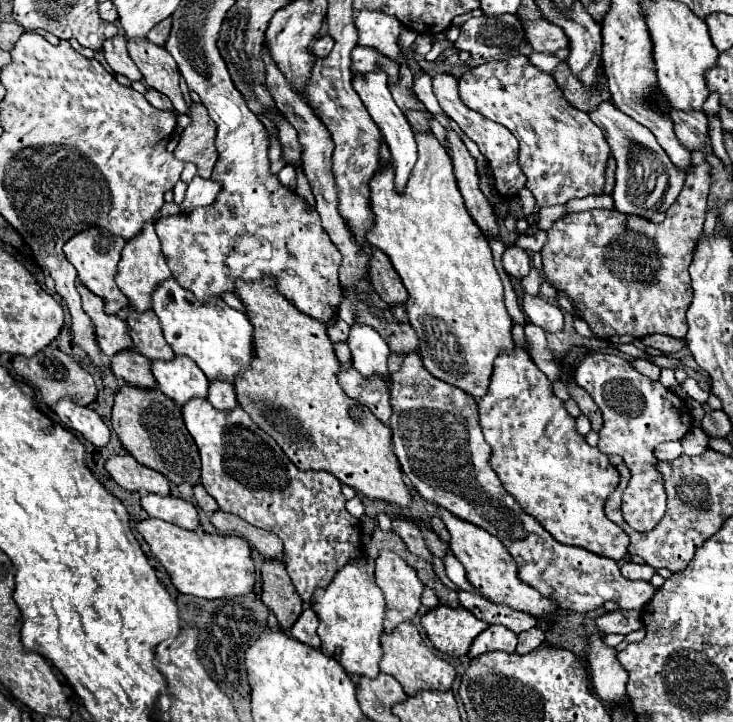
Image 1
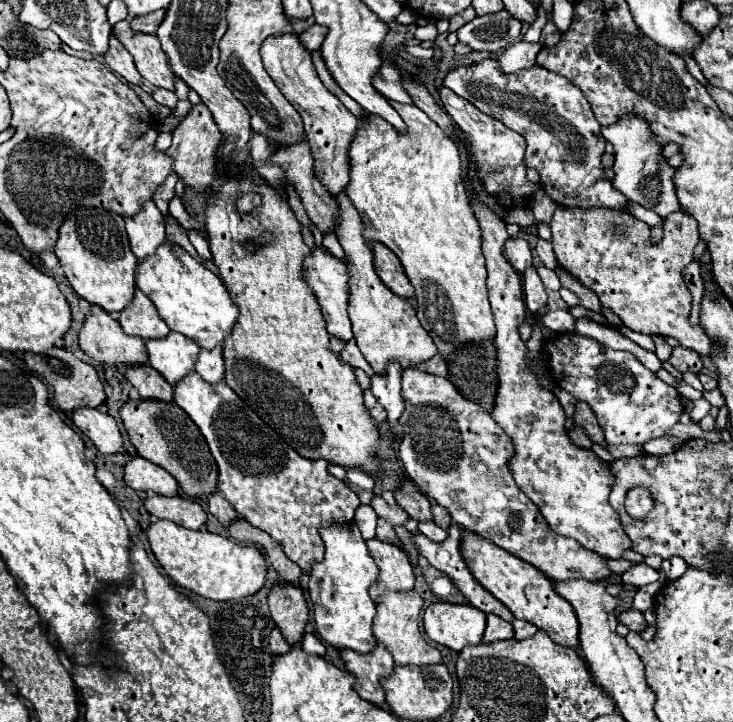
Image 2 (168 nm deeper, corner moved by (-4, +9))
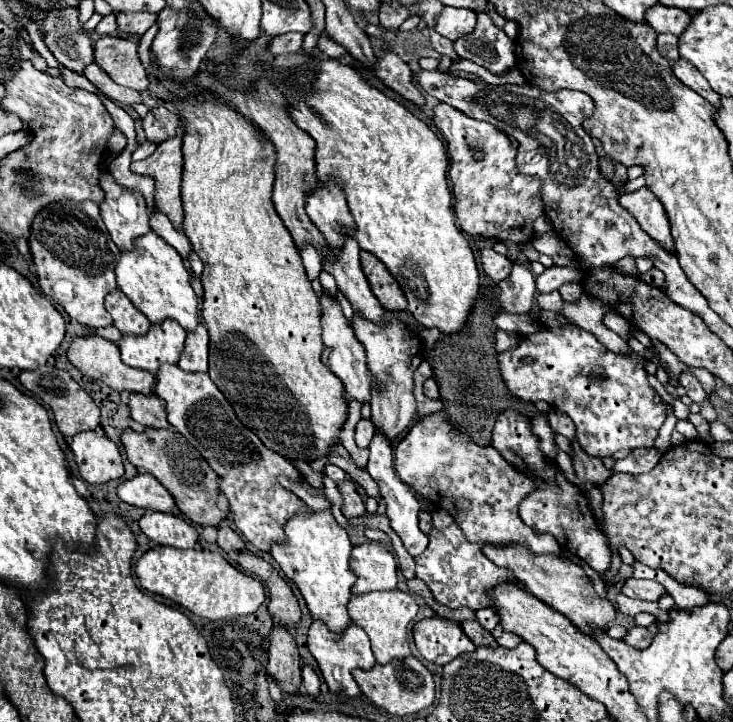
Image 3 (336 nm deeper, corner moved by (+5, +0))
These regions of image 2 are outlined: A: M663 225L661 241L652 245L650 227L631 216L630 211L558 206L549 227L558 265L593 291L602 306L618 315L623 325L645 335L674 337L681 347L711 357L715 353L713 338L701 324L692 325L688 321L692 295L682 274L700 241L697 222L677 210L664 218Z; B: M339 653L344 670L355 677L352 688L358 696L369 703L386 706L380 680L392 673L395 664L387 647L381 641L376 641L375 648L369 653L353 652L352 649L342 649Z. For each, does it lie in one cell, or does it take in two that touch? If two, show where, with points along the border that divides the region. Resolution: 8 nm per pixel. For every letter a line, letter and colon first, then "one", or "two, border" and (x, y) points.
A: one
B: one

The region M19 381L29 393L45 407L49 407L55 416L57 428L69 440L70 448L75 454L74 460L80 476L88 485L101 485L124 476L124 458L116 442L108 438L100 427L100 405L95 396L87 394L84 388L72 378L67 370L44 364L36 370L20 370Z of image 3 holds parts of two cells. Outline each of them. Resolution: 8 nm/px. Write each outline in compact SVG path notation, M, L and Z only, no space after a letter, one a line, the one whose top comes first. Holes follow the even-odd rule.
M44 364L36 370L20 370L19 381L29 393L45 407L49 407L55 416L57 428L67 439L72 439L75 433L85 430L100 429L100 405L95 401L95 396L87 394L84 388L72 378L67 370L62 370L56 366Z
M103 429L75 433L69 440L80 476L88 485L101 485L124 476L124 458Z

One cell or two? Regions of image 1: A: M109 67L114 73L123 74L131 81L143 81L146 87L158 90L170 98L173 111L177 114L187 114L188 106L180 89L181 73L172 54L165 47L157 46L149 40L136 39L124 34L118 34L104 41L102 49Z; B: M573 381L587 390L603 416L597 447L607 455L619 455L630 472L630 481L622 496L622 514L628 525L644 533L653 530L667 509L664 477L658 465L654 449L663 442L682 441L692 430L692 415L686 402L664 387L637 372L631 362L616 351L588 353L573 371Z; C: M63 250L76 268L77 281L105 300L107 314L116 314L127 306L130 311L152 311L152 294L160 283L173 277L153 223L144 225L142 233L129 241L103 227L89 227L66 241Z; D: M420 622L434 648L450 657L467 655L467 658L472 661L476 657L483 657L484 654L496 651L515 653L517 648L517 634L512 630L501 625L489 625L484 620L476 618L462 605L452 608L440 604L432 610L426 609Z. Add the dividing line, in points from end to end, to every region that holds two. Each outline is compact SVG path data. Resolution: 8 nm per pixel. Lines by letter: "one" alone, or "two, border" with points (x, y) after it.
A: two, border (128, 36), (126, 38), (126, 49), (143, 80)
B: one
C: two, border (126, 241), (117, 261), (113, 278), (129, 305)
D: two, border (489, 625), (471, 642), (467, 655)

